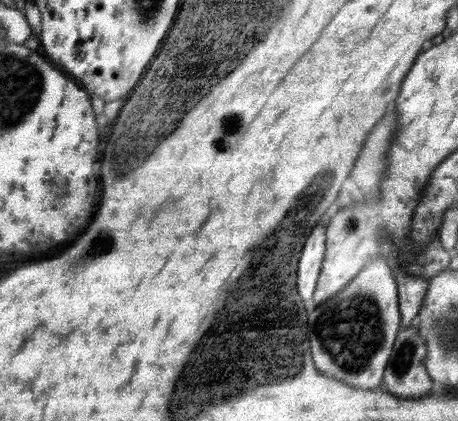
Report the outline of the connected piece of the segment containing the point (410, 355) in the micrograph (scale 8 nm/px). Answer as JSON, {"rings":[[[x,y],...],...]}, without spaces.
{"rings":[[[414,322],[398,333],[383,374],[383,386],[398,398],[422,398],[433,380],[424,368],[426,344]]]}

